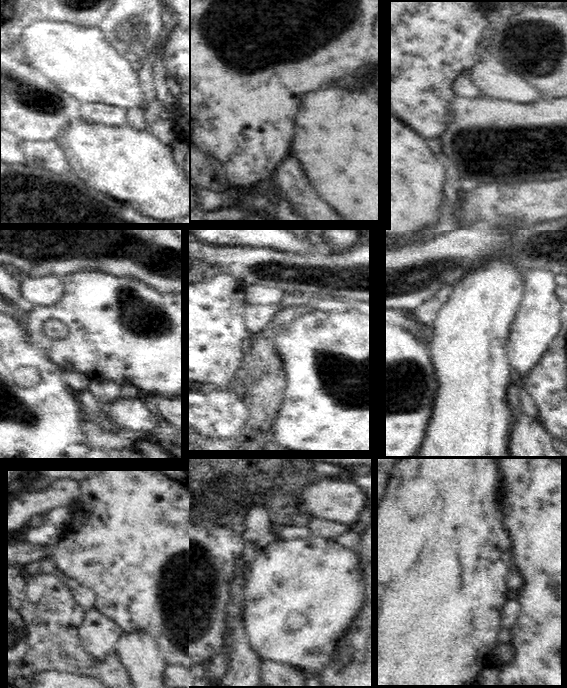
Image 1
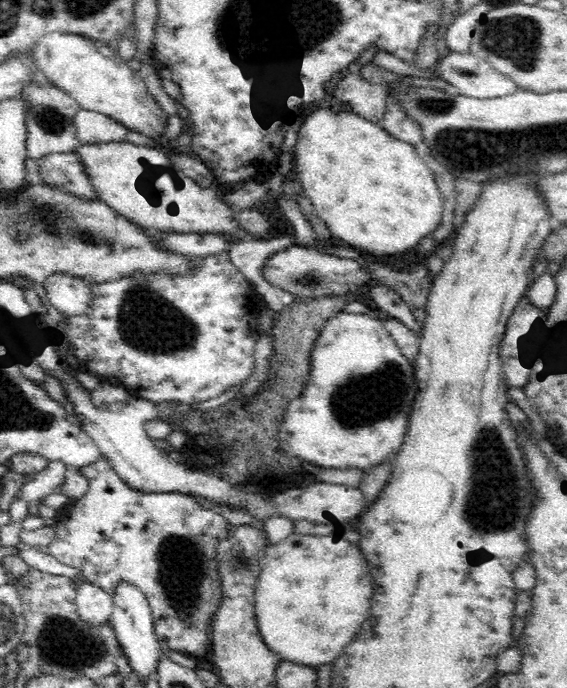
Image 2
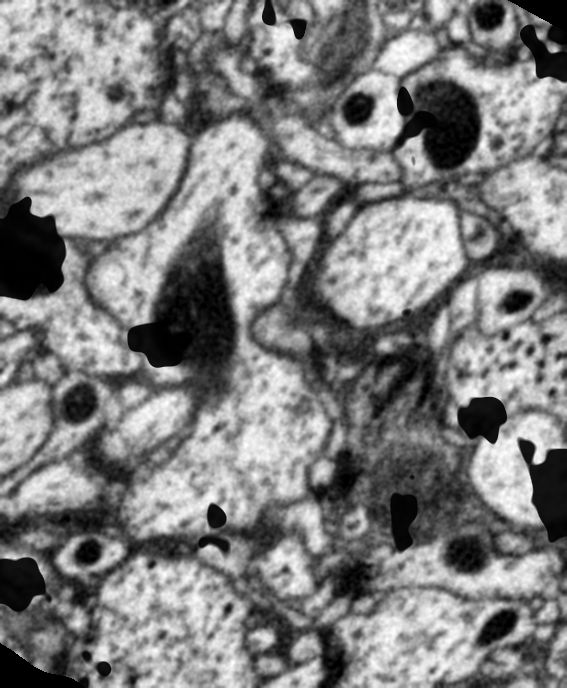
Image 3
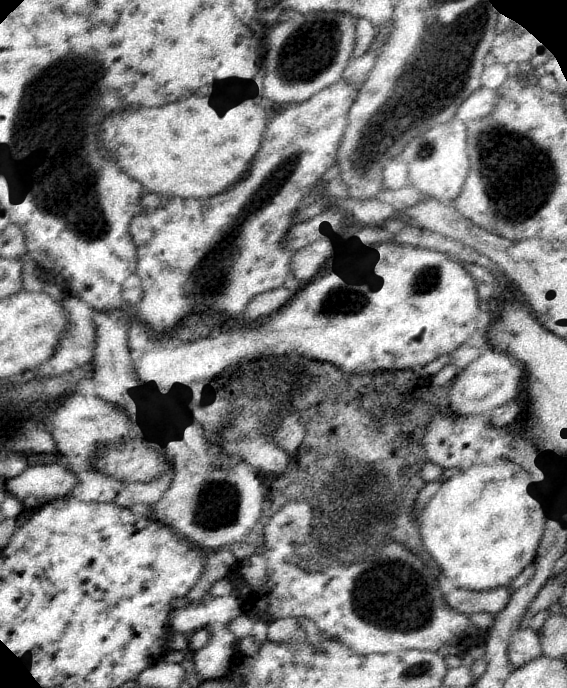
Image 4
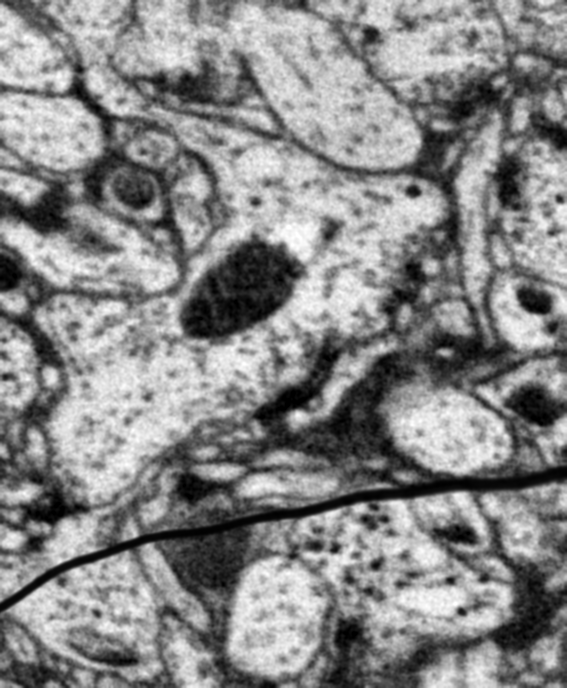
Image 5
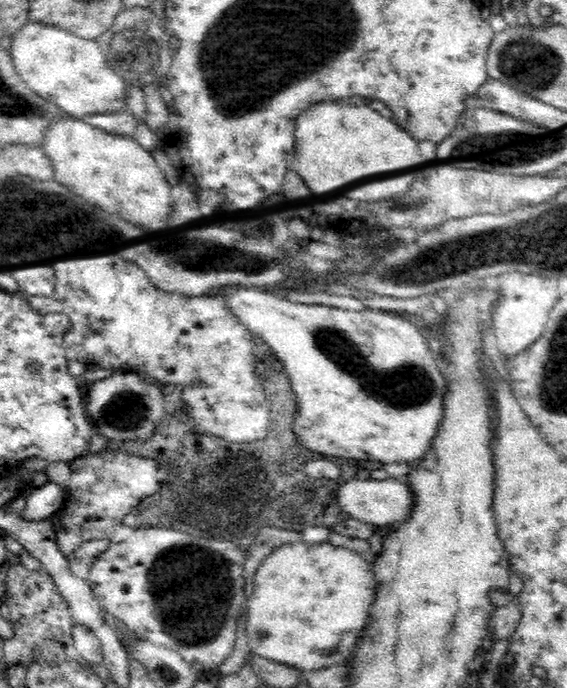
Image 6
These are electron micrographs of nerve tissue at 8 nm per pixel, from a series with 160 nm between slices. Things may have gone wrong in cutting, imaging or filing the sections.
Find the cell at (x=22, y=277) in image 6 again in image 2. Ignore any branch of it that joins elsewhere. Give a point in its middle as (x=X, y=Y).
(x=71, y=296)

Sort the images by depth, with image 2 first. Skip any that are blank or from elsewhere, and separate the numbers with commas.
2, 1, 6, 4, 3, 5

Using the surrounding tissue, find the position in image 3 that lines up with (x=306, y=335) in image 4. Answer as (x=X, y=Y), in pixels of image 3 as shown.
(x=302, y=329)

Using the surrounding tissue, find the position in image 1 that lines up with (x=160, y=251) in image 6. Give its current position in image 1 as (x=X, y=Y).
(x=156, y=265)

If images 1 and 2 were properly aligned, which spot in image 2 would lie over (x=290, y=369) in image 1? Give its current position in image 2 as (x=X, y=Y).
(x=300, y=378)

